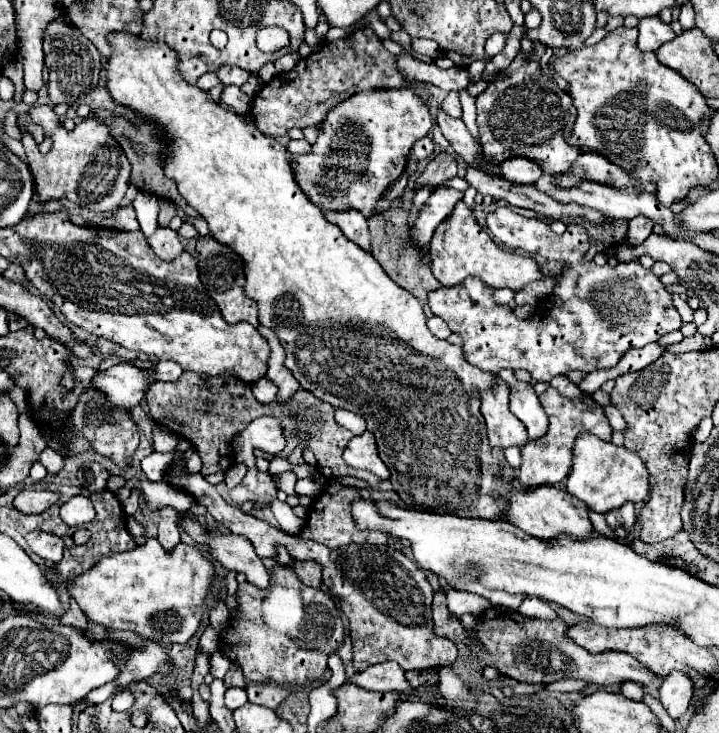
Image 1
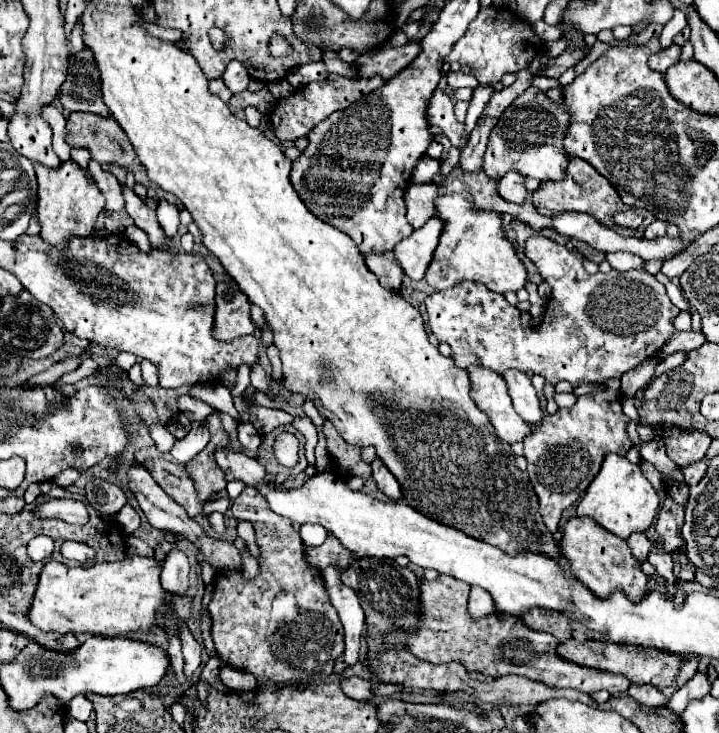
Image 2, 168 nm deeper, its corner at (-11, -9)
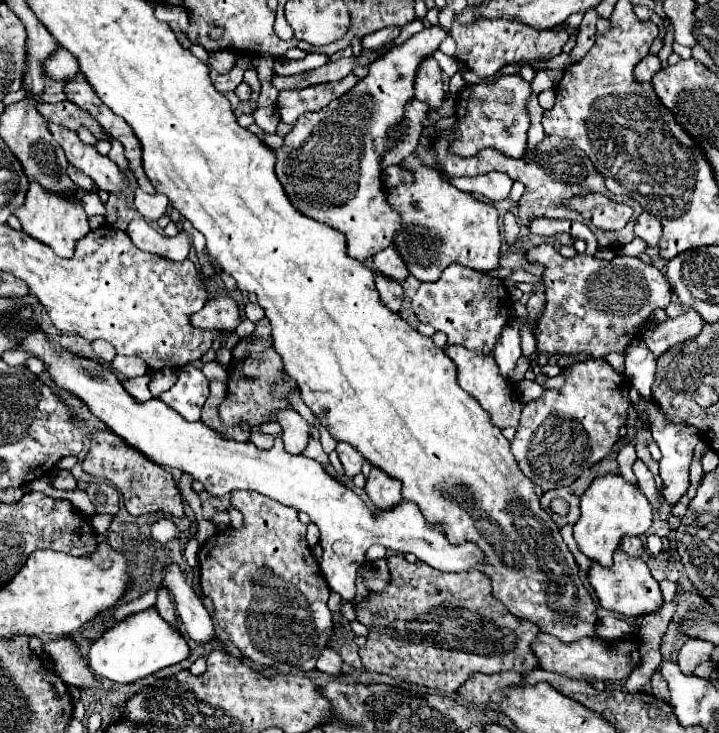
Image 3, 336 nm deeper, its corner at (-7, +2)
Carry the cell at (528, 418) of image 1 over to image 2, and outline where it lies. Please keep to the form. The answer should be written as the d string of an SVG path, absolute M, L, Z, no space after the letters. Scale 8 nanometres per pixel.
M507 371L503 377L507 381L513 407L525 419L525 423L531 427L537 427L537 423L543 423L543 411L539 407L539 399L531 379L519 371Z

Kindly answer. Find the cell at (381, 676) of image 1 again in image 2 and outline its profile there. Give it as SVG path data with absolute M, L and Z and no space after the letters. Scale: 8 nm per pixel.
M347 677L341 681L341 691L357 701L371 701L375 697L373 693L373 681L371 679L361 679L361 677Z

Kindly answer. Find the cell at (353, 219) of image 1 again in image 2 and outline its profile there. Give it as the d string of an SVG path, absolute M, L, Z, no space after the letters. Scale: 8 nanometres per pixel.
M371 253L371 255L365 255L365 263L367 263L367 267L371 267L371 271L379 277L379 281L385 287L399 289L401 279L403 279L403 269L395 261L387 259L387 255Z

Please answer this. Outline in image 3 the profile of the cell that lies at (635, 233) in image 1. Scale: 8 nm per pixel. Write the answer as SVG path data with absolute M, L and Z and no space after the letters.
M643 212L635 222L635 236L643 238L647 242L647 246L655 246L659 242L659 236L661 236L659 220L653 214Z

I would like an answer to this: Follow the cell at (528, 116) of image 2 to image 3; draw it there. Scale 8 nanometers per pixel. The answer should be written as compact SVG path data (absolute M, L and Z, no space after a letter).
M519 74L499 76L493 84L466 85L455 96L455 134L459 140L451 144L451 152L457 156L475 156L483 148L495 148L511 158L521 158L527 146L529 116L525 100L529 94L529 84Z

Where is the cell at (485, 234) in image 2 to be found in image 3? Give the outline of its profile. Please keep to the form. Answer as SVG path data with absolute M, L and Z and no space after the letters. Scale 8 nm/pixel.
M415 154L403 158L399 166L413 174L413 182L387 188L387 200L391 200L391 206L401 216L393 244L399 256L403 256L409 274L421 282L435 282L449 264L461 264L479 272L497 268L501 250L497 210L457 190L439 168L423 164Z

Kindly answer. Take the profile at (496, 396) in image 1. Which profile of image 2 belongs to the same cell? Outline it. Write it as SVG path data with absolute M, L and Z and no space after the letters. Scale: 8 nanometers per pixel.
M469 367L467 371L473 383L471 397L487 413L497 437L509 445L523 441L531 433L531 427L515 413L505 379L483 367Z

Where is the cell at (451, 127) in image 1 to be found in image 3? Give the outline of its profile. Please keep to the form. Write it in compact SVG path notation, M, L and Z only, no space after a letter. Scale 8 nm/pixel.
M433 56L423 60L419 64L419 74L415 76L415 98L421 102L427 102L431 110L439 108L443 104L443 74Z

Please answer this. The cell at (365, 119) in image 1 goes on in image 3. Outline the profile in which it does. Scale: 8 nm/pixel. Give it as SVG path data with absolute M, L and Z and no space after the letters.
M429 26L423 32L409 38L407 42L403 42L401 46L389 50L385 56L371 62L369 64L371 76L357 82L357 86L351 88L351 92L343 94L339 100L333 100L329 106L299 116L293 130L283 138L283 146L275 150L277 154L275 174L283 190L287 192L291 204L307 218L323 222L345 234L347 254L359 262L367 262L379 250L387 248L393 240L395 230L399 228L399 214L387 204L387 194L379 170L379 158L387 152L387 148L391 148L391 140L387 138L389 128L399 126L405 104L407 100L413 98L413 82L417 66L425 56L431 56L439 48L445 36L447 32L441 26Z

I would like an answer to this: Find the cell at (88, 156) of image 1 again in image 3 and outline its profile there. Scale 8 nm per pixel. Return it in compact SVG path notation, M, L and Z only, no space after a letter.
M29 184L25 204L19 206L13 214L19 218L21 230L27 236L47 244L61 258L71 258L75 252L77 240L87 236L87 232L91 230L89 222L87 222L87 214L83 210L79 198L67 198L67 196L51 194L51 192L43 190L39 184Z

